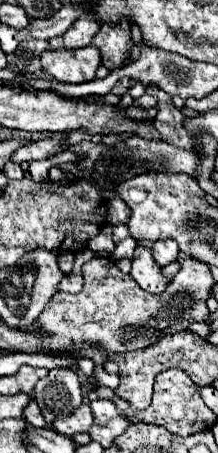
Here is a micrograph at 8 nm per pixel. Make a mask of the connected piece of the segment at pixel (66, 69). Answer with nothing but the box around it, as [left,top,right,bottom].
[41,45,101,83]

